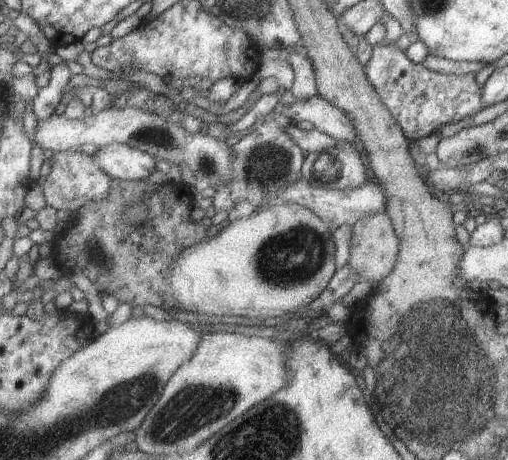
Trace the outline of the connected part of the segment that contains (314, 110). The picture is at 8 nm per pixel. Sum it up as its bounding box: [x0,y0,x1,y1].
[272,93,358,143]

